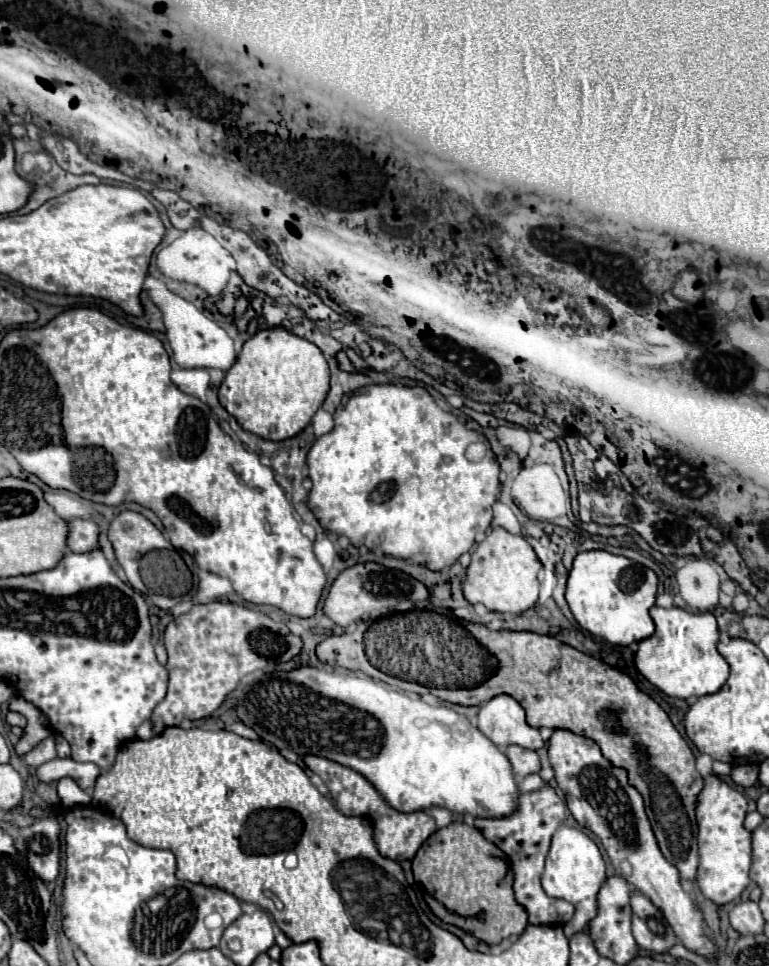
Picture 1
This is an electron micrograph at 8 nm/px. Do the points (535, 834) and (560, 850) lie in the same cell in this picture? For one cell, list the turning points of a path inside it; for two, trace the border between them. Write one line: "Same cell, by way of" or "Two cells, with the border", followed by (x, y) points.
Two cells, with the border (550, 846), (546, 856), (545, 870), (541, 877), (541, 885), (548, 896), (567, 900), (574, 906), (574, 915), (563, 926)

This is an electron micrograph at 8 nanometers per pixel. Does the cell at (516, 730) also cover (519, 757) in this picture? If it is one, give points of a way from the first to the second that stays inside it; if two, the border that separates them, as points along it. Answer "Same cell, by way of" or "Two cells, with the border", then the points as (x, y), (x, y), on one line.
Two cells, with the border (504, 750), (505, 747), (509, 746), (510, 744), (517, 744), (518, 746), (523, 746), (528, 750), (535, 750), (537, 752), (540, 752)

